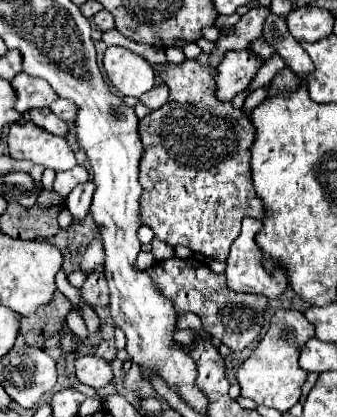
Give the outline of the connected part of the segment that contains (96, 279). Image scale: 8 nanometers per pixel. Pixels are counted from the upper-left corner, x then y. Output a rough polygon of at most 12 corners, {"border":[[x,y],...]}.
{"border":[[98,265],[82,285],[88,305],[108,305],[108,289]]}

